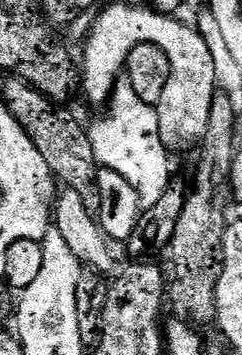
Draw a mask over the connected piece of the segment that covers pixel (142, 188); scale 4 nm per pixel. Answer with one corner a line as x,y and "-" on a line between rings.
119,80
114,85
108,109
110,111
107,112
106,118
100,119
94,127
89,127
92,152
99,167
120,172
120,176
124,176
124,180
128,180
128,184
136,188
142,207
152,206
160,200
160,196
164,196
172,181
172,158
166,145
162,143
162,119
159,118
157,109
144,104
144,100
136,96
132,84
125,80

